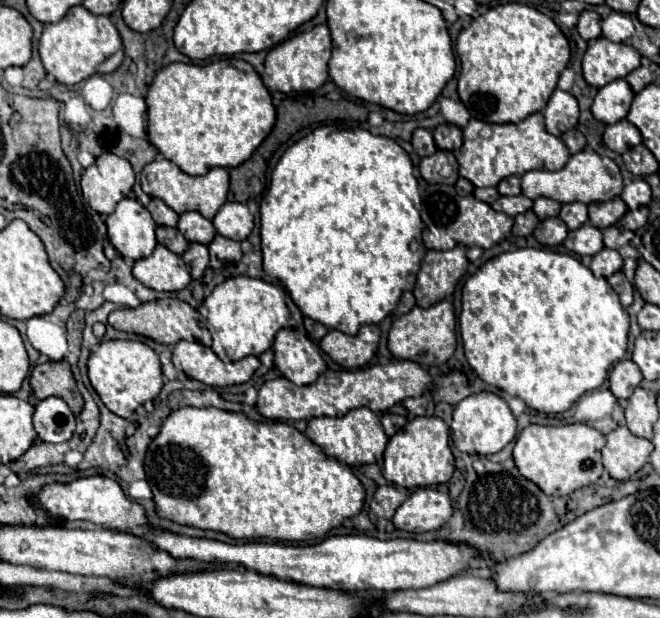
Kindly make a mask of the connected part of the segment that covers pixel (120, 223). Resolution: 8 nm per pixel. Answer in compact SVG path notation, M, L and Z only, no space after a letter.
M123 198L115 212L107 218L107 234L111 244L123 258L131 260L145 258L153 252L157 244L155 228L157 224L151 214L135 198Z

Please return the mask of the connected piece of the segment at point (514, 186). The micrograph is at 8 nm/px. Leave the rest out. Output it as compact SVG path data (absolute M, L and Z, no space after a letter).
M509 176L505 180L499 182L497 190L503 194L503 196L515 196L515 194L521 194L521 186L519 186L519 176Z

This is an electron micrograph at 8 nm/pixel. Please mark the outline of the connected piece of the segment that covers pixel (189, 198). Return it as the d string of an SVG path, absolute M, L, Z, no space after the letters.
M155 158L151 164L145 166L145 170L141 172L141 186L143 192L163 200L169 208L173 208L177 214L195 210L201 216L207 216L207 220L211 220L217 210L225 204L227 200L227 192L229 192L229 174L225 168L211 168L211 172L203 174L203 176L189 176L185 172L181 172L173 162L165 160L165 158Z

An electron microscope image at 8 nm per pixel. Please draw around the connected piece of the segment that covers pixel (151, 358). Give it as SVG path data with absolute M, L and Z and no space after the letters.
M109 340L101 342L87 360L89 382L103 404L117 416L129 418L143 402L155 400L163 388L159 356L139 340Z

